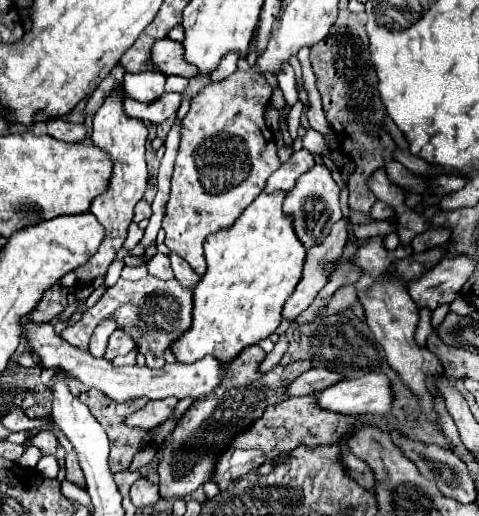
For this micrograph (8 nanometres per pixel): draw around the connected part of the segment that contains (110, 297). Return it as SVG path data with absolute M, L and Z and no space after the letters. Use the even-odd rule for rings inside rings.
M147 276L137 282L119 280L115 286L111 286L101 296L101 300L89 312L83 314L83 318L75 326L63 330L63 338L67 338L67 342L71 342L71 346L87 350L87 342L89 342L95 326L103 318L113 316L117 320L119 328L135 338L137 350L147 358L147 366L163 368L165 366L163 352L169 348L169 344L173 340L177 340L191 326L191 310L193 310L191 296L193 296L191 290L187 286L181 286L177 280L163 282L153 276Z

